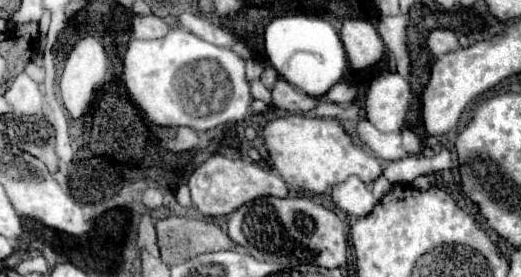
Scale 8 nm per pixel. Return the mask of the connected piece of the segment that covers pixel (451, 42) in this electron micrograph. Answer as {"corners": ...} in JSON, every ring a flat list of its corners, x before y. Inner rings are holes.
{"corners":[[435,29,429,33,427,37,427,49,431,55,443,55,443,53,451,53,459,47,459,41,455,37,453,31,447,29]]}

